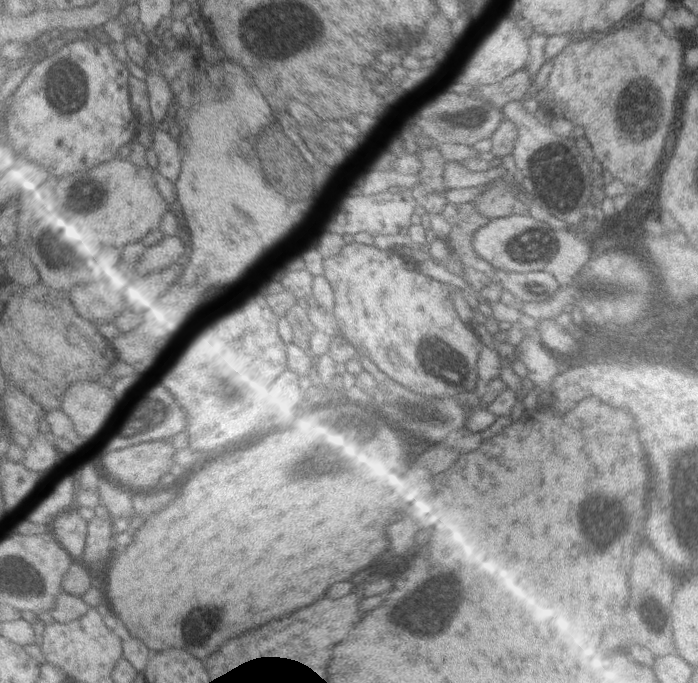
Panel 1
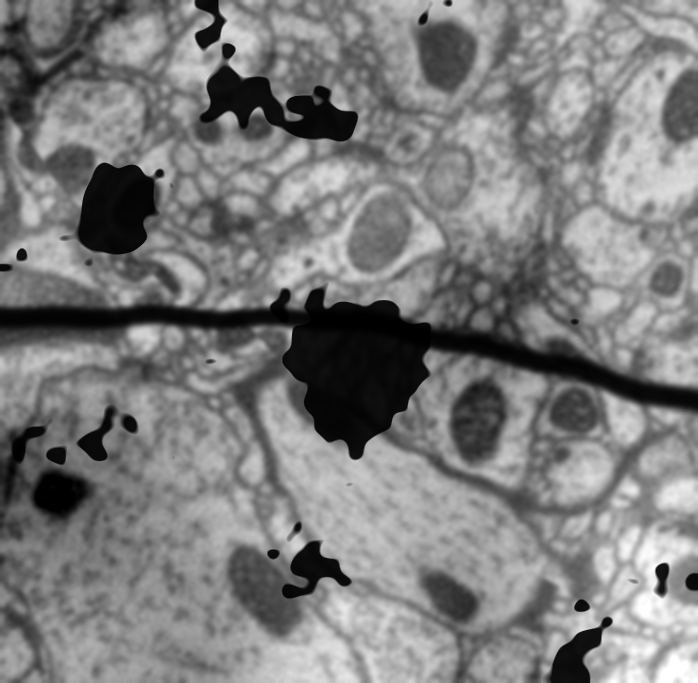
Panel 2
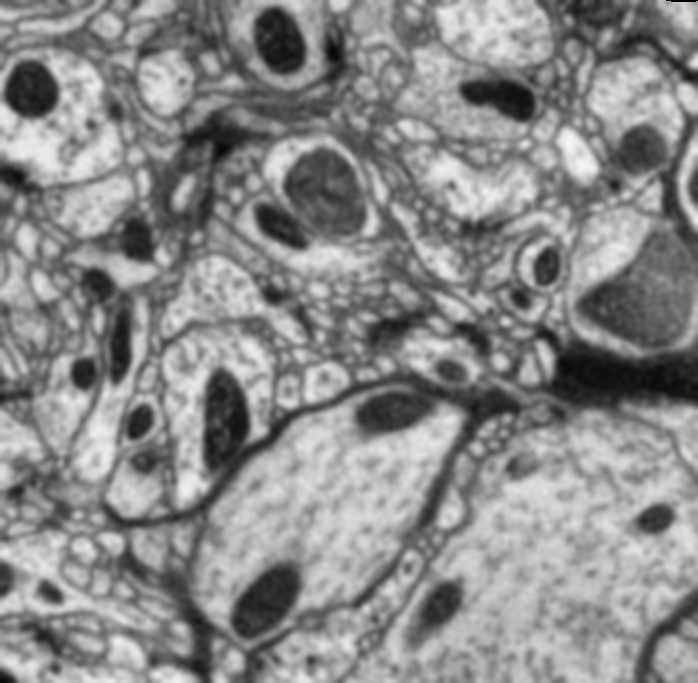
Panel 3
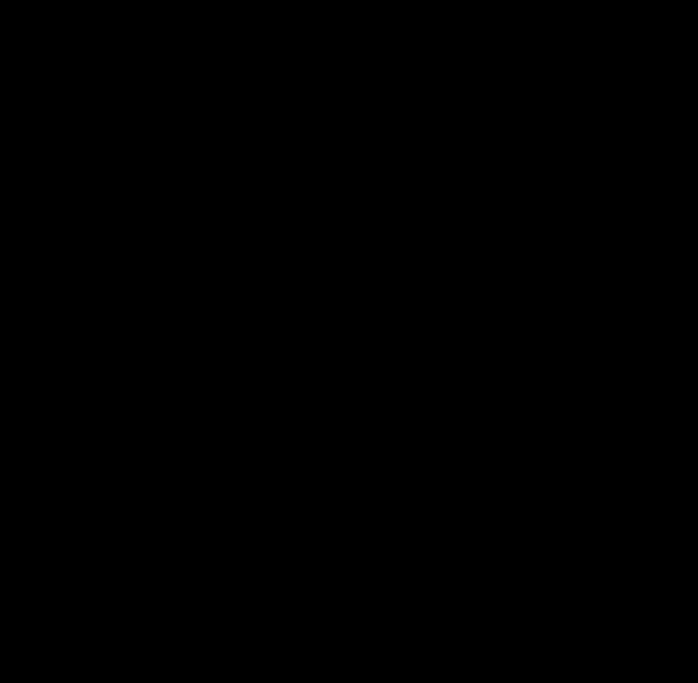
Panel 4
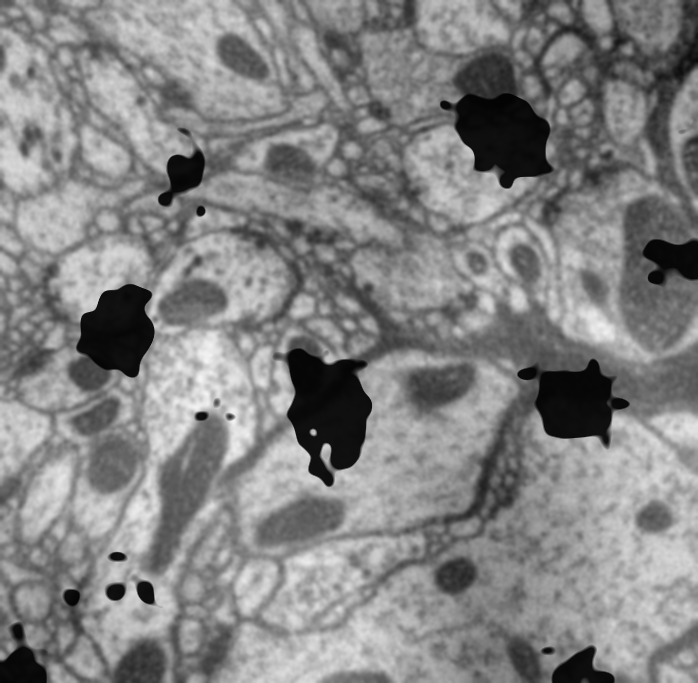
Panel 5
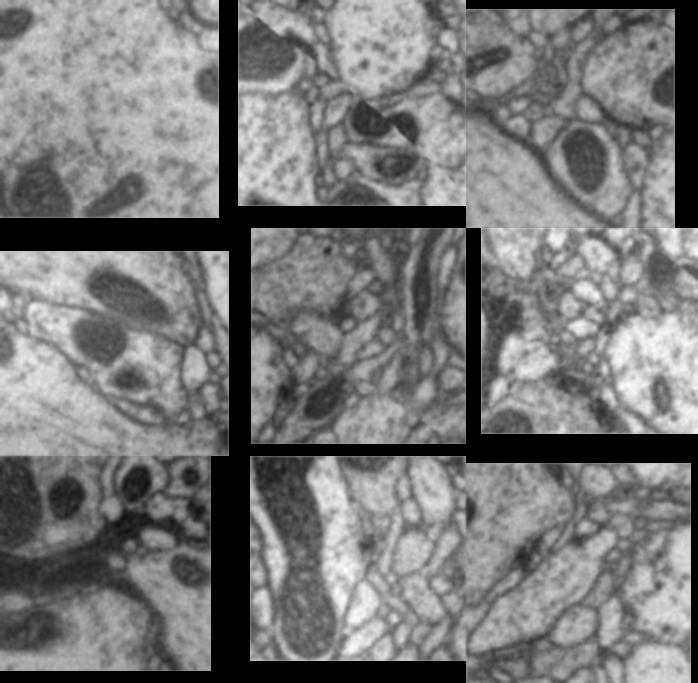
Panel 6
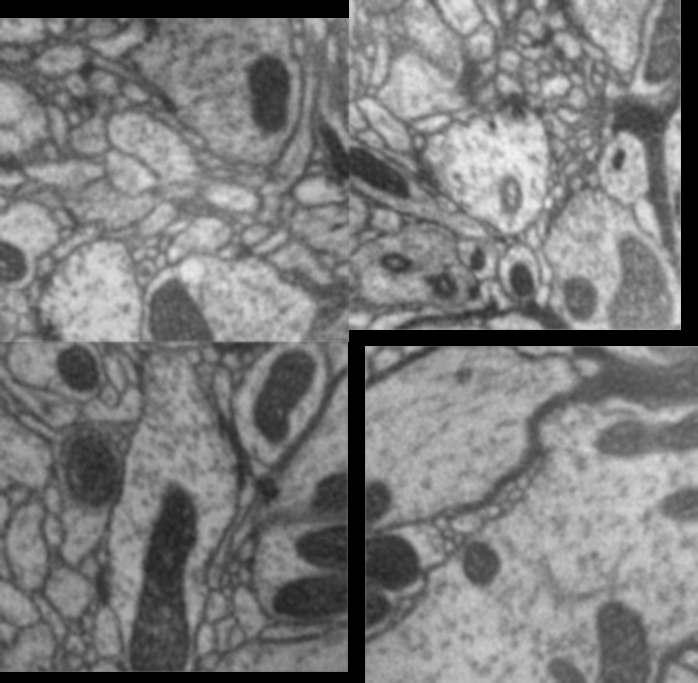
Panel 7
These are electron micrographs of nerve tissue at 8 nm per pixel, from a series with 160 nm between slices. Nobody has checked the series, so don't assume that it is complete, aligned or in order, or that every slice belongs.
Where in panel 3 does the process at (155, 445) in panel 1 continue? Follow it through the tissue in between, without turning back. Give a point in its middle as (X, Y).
(136, 488)

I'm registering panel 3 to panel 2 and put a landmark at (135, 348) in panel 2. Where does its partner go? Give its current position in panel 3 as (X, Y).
(575, 404)

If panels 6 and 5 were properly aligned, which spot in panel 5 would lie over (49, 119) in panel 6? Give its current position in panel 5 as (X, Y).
(613, 603)

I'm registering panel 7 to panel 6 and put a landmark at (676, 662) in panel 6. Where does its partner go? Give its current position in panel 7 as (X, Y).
(20, 218)

